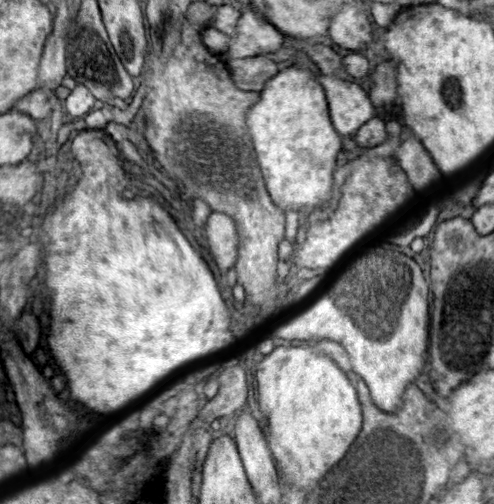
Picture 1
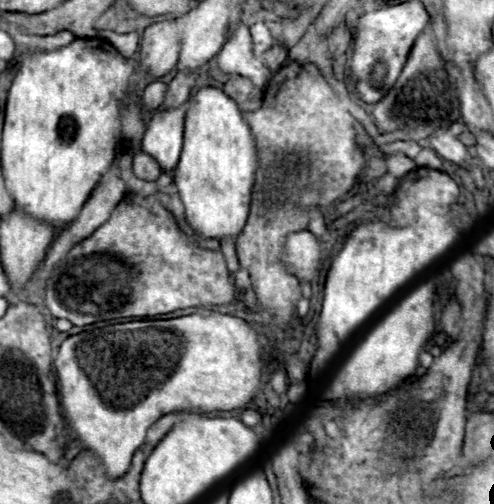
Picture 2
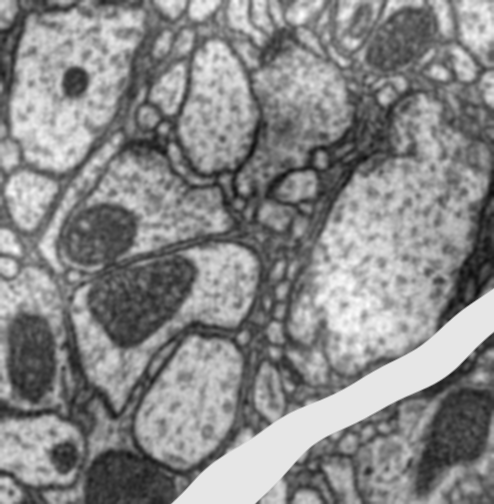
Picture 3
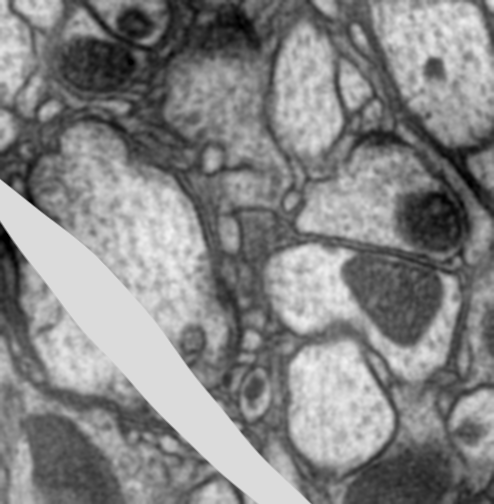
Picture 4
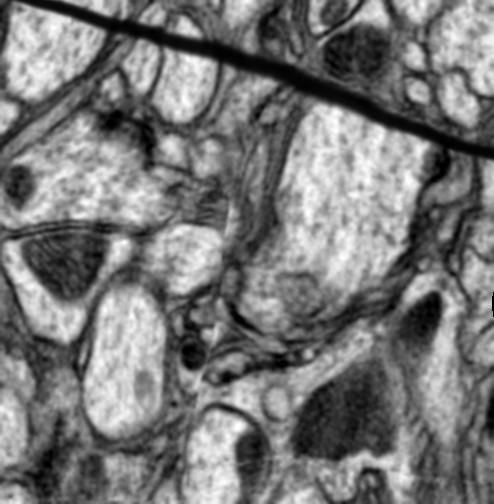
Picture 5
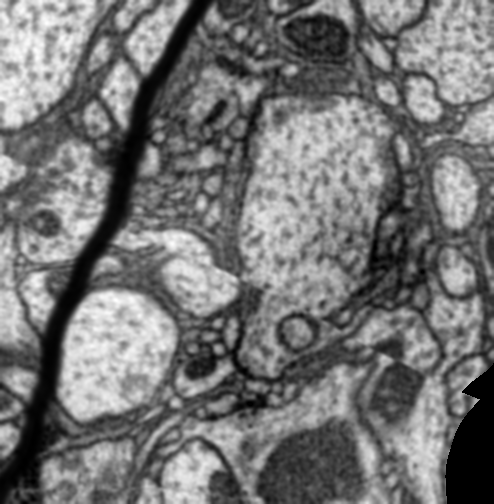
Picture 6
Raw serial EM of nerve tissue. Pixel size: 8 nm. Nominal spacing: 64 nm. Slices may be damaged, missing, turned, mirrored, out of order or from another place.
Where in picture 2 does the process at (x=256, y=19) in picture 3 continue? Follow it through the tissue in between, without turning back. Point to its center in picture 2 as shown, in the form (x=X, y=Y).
(x=263, y=40)

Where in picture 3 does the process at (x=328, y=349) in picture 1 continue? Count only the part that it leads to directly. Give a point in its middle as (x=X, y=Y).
(x=160, y=359)

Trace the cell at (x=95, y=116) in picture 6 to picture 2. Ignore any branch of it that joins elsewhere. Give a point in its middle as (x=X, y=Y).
(x=145, y=166)

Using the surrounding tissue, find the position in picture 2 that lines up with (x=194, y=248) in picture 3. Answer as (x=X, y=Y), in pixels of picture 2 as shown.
(x=194, y=319)

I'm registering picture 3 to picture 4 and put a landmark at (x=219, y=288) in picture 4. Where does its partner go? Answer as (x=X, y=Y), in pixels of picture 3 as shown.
(x=304, y=277)

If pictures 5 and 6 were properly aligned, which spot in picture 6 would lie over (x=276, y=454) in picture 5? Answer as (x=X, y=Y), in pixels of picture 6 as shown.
(x=248, y=496)

